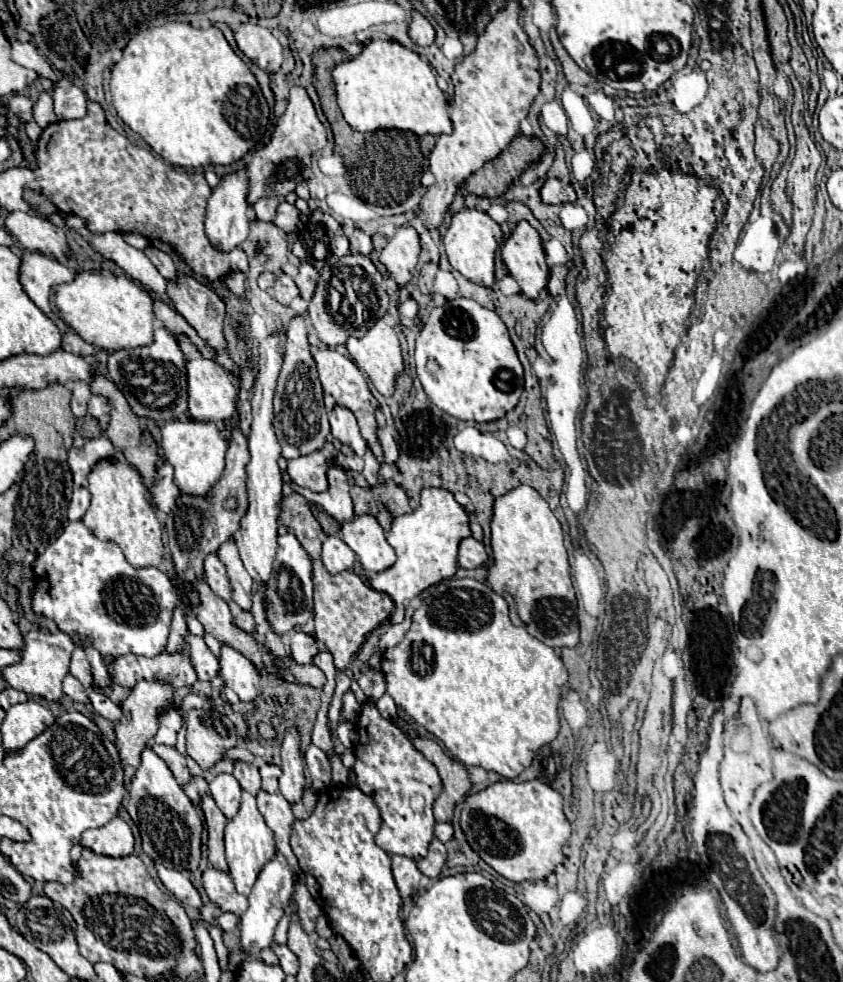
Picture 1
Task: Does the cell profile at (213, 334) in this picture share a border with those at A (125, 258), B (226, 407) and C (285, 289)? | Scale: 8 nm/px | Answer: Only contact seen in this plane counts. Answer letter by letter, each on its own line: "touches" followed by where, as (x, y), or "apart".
A: touches (167, 294)
B: touches (226, 371)
C: apart

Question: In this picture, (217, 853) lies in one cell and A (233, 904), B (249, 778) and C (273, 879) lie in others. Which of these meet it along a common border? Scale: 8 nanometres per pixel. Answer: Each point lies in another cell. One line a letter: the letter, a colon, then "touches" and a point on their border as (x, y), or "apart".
A: touches (218, 870)
B: apart
C: apart

